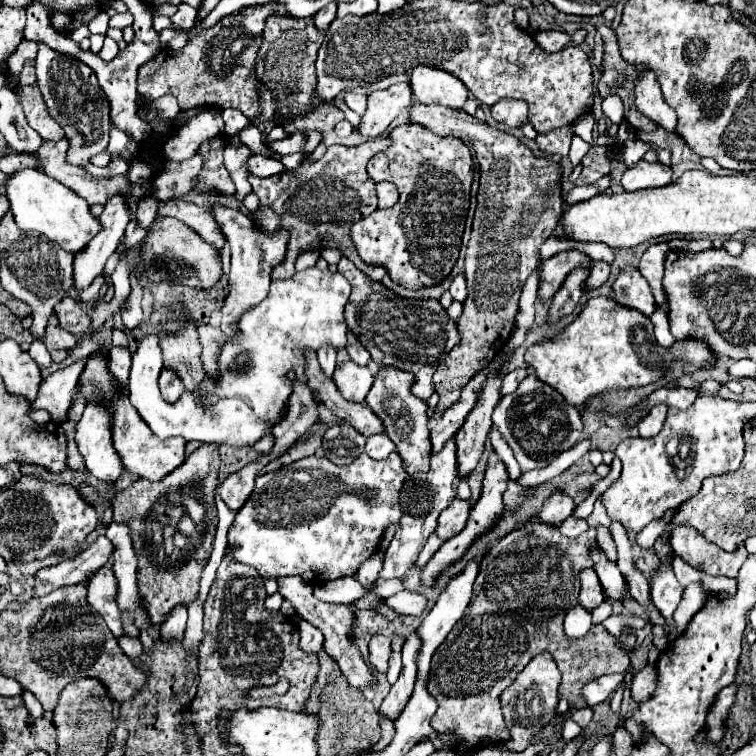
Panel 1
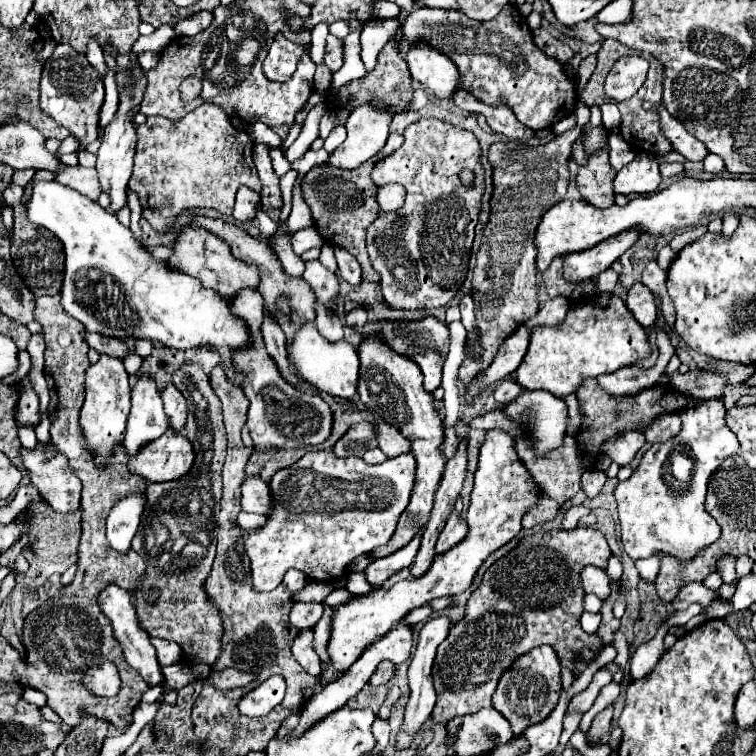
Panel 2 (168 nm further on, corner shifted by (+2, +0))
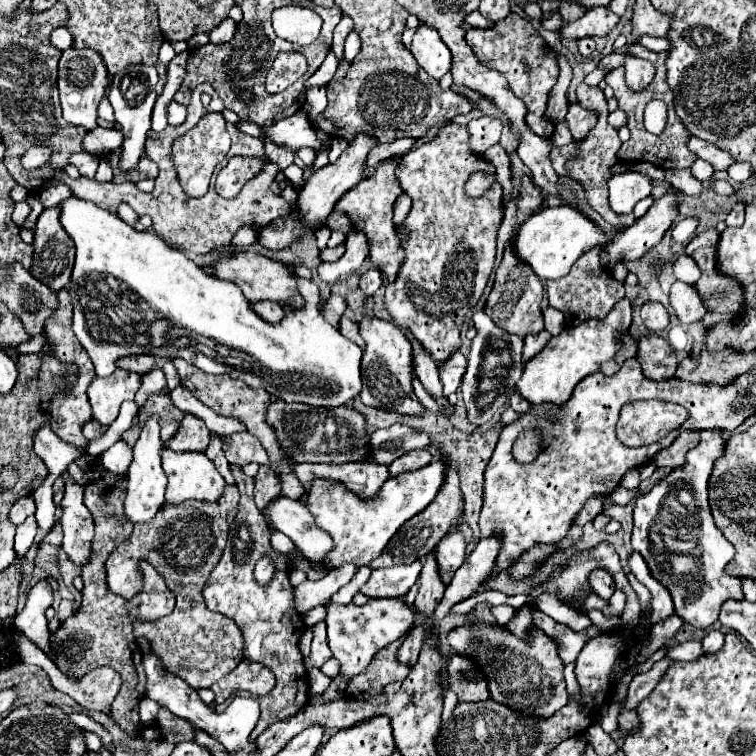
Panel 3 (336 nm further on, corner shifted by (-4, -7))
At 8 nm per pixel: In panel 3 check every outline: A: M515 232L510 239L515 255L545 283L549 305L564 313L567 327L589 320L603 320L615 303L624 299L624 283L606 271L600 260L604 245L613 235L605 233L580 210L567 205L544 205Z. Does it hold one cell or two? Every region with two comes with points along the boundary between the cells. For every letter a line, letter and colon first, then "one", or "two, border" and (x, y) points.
A: two, border (603, 245), (596, 245), (589, 249), (560, 278), (547, 279), (544, 282)

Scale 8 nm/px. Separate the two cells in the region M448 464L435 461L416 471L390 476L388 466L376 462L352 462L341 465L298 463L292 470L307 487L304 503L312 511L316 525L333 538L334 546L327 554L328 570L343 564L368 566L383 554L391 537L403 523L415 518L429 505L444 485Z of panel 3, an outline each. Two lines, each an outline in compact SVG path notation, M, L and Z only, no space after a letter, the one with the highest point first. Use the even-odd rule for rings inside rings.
M433 460L431 464L416 471L390 476L380 487L379 494L370 500L361 500L341 483L326 479L311 480L304 503L312 511L316 525L327 531L334 541L332 551L326 558L328 570L338 569L343 564L356 565L358 568L368 566L373 559L383 554L385 546L403 523L415 518L439 494L444 485L447 466L444 460Z
M295 462L292 464L292 470L306 487L311 480L326 479L345 485L361 500L373 499L390 477L388 466L376 462L352 462L341 465Z

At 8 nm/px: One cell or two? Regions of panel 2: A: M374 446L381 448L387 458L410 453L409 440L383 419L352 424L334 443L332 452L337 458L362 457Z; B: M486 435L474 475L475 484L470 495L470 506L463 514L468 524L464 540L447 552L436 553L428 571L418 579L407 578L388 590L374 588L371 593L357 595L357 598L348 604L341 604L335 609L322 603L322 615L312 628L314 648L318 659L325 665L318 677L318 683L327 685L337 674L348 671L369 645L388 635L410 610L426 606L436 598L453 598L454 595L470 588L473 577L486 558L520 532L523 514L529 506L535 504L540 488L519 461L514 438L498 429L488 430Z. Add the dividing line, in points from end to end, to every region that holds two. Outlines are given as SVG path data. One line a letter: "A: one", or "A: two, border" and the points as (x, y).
A: two, border (370, 421), (374, 429), (377, 445)
B: two, border (334, 609), (330, 617), (329, 639), (327, 643), (329, 662), (325, 666)

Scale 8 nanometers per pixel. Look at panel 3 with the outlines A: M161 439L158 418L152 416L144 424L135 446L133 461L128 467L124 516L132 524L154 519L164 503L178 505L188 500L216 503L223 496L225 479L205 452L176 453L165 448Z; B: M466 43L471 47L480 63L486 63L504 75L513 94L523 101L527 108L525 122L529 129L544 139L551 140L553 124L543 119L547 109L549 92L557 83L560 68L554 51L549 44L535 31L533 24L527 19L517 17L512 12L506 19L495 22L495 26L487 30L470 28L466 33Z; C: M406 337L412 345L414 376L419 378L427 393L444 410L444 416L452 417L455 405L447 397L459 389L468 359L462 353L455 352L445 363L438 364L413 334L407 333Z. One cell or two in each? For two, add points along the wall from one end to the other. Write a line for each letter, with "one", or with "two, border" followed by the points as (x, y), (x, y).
A: two, border (164, 447), (161, 450), (161, 466), (167, 478), (163, 493), (165, 502)
B: one
C: two, border (438, 364), (437, 370), (442, 393), (446, 397)

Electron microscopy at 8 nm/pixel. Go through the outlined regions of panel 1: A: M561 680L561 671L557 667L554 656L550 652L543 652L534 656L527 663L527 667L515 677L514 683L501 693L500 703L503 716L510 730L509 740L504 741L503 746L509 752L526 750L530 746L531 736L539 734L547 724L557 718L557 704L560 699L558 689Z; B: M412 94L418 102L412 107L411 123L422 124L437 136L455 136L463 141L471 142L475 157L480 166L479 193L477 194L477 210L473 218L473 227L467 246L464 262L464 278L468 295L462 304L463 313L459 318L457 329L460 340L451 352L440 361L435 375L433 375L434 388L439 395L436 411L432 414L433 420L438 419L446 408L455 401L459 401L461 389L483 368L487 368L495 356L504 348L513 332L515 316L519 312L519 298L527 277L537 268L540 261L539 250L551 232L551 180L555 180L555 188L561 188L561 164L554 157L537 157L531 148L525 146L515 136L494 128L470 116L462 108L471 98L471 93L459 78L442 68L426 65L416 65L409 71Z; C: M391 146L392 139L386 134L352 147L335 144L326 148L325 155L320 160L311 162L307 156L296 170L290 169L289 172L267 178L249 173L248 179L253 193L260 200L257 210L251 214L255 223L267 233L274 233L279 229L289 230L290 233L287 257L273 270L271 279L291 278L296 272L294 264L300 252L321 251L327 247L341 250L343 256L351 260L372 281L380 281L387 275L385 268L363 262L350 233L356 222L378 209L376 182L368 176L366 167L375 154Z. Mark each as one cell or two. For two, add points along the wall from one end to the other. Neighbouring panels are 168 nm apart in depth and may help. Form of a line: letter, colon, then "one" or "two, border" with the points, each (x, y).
A: one
B: two, border (417, 102), (439, 105), (461, 109)
C: one

